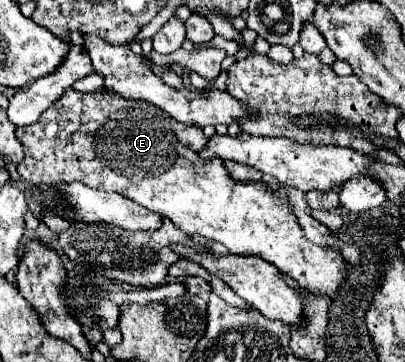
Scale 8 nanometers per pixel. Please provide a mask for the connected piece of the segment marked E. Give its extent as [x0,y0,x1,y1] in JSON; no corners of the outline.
[16,87,348,301]

